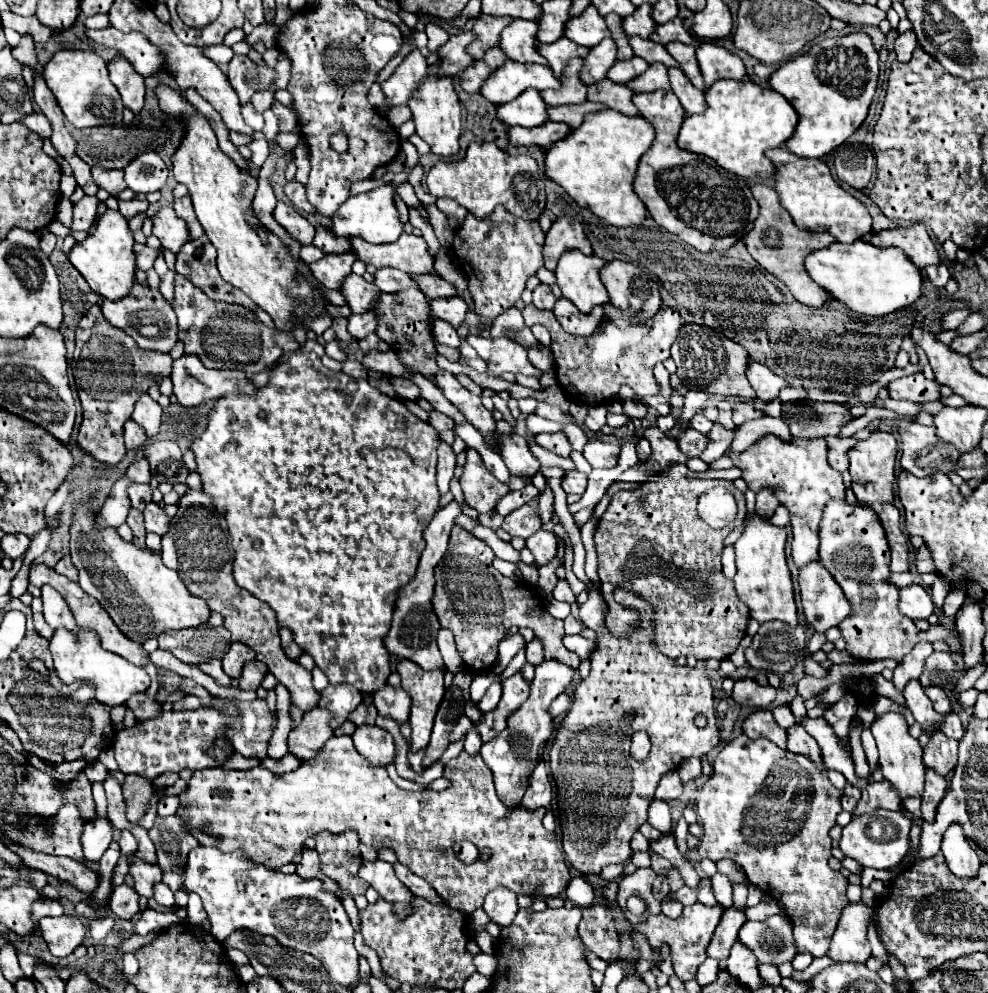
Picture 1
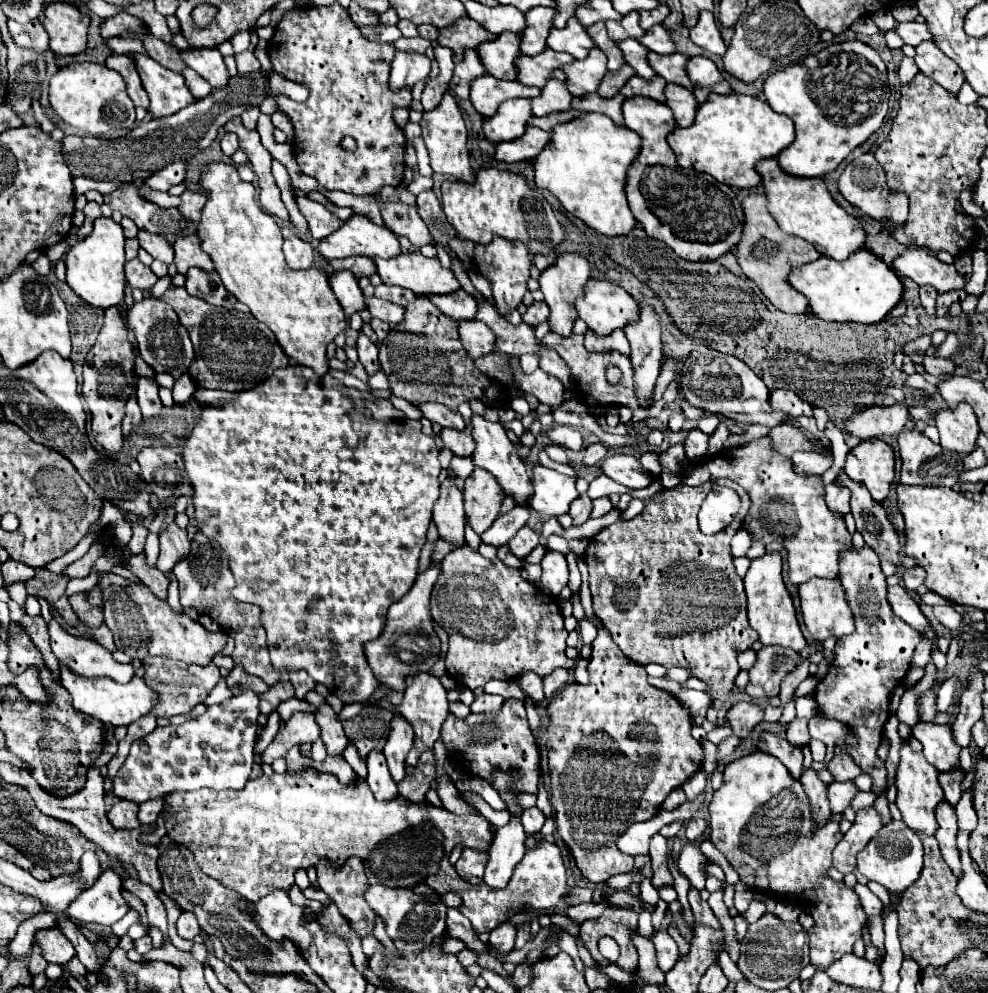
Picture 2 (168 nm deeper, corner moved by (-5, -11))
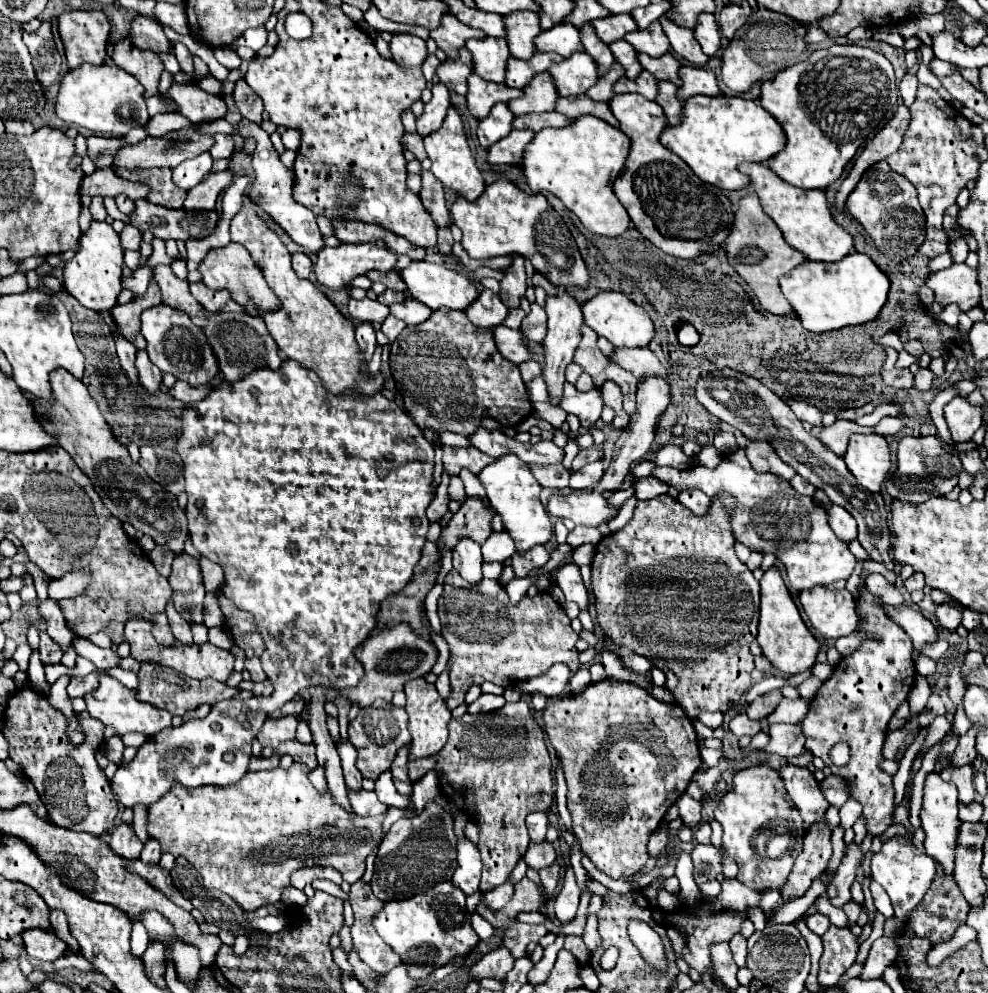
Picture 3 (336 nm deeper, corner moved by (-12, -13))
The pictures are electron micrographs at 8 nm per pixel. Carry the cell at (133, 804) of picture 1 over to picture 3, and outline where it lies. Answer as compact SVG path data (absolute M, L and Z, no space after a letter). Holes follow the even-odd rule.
M120 823L112 833L110 833L110 837L106 839L108 841L108 845L110 845L110 849L116 853L116 855L120 855L120 857L126 857L126 859L138 859L140 857L140 851L142 851L142 843L140 843L140 839L136 837L136 833L130 829L130 827L126 827L124 823Z

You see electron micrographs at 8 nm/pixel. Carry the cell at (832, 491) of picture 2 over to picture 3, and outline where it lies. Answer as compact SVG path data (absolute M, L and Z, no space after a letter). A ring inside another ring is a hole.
M832 505L828 509L828 523L840 541L852 543L856 539L856 521L850 513L846 513L846 509Z

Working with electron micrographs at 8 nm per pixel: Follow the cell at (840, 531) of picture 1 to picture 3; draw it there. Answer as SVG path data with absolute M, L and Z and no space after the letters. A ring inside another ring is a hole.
M862 597L858 601L858 613L864 619L860 629L876 633L882 641L864 641L852 655L840 659L832 677L822 683L816 697L810 701L806 717L798 723L806 743L804 747L824 761L833 775L846 781L848 793L862 805L862 817L870 835L882 835L894 815L894 787L892 777L878 767L882 759L882 743L888 731L888 719L896 707L908 697L914 685L914 661L912 641L902 627L898 627L878 605L878 599ZM838 741L846 741L850 747L850 761L838 767L830 761L828 751Z

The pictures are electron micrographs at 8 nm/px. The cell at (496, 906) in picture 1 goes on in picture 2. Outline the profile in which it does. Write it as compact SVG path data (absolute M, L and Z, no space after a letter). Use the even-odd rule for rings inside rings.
M505 921L505 923L499 923L493 931L491 931L491 939L489 943L499 949L499 953L509 953L515 945L515 925Z

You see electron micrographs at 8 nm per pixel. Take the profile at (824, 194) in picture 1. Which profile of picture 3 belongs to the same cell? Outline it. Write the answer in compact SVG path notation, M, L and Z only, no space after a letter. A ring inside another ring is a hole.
M742 163L738 169L748 175L764 213L778 225L786 243L800 251L806 261L840 261L854 251L852 237L838 223L834 223L824 191L796 189L794 185L780 181L764 163Z

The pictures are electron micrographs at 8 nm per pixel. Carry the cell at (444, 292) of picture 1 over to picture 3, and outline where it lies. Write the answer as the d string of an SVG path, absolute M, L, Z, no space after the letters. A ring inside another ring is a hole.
M484 289L476 299L476 305L472 305L472 309L466 309L464 313L478 327L498 327L504 323L508 307L490 289Z

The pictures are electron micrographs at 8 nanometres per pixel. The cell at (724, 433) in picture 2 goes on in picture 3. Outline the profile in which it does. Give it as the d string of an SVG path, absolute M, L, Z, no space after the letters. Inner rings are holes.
M706 445L706 447L700 451L700 455L698 455L698 463L704 465L704 467L708 467L708 469L718 467L720 459L722 459L722 455L720 455L720 453L716 451L716 447L712 447L712 445Z

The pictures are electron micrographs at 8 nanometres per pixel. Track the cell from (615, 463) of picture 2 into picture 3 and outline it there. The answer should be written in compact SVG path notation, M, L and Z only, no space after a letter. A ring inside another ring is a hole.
M654 477L636 479L632 485L636 487L636 499L640 499L640 501L648 501L648 499L668 493L668 487L662 481L656 481Z

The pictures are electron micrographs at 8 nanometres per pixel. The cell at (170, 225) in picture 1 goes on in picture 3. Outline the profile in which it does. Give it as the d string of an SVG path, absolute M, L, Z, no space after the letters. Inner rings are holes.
M228 243L222 249L212 249L208 251L206 259L200 263L200 273L202 273L202 283L210 289L226 289L230 297L250 315L262 315L266 311L278 311L280 299L272 293L268 287L262 271L256 267L254 259L250 253L240 245L240 243Z

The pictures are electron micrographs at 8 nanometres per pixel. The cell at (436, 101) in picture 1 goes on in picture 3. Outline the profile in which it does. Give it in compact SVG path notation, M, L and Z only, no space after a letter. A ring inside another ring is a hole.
M454 107L448 109L448 115L442 123L442 127L428 135L424 139L424 147L426 147L426 153L428 153L428 159L432 161L432 173L438 181L442 181L444 187L456 191L456 195L468 199L468 201L476 201L482 193L484 193L484 179L482 179L482 173L478 171L476 167L476 161L470 153L470 147L468 147L468 141L466 141L466 135L464 135L464 125L462 125L462 119L460 115L456 113Z

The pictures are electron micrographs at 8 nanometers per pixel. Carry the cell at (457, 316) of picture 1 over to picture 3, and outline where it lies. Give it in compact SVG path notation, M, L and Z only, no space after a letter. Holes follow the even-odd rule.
M500 325L500 327L494 329L494 337L496 337L496 347L500 349L500 353L502 353L508 361L512 361L514 365L520 365L520 363L524 363L524 361L536 359L536 355L528 349L528 345L526 345L522 333Z

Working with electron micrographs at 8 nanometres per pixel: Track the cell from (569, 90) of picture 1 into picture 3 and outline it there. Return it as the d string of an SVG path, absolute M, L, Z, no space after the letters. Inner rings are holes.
M548 71L538 73L532 77L532 81L522 89L524 95L518 99L508 101L508 109L512 109L514 115L524 115L524 113L544 113L544 111L554 111L556 105L556 89L554 81Z

